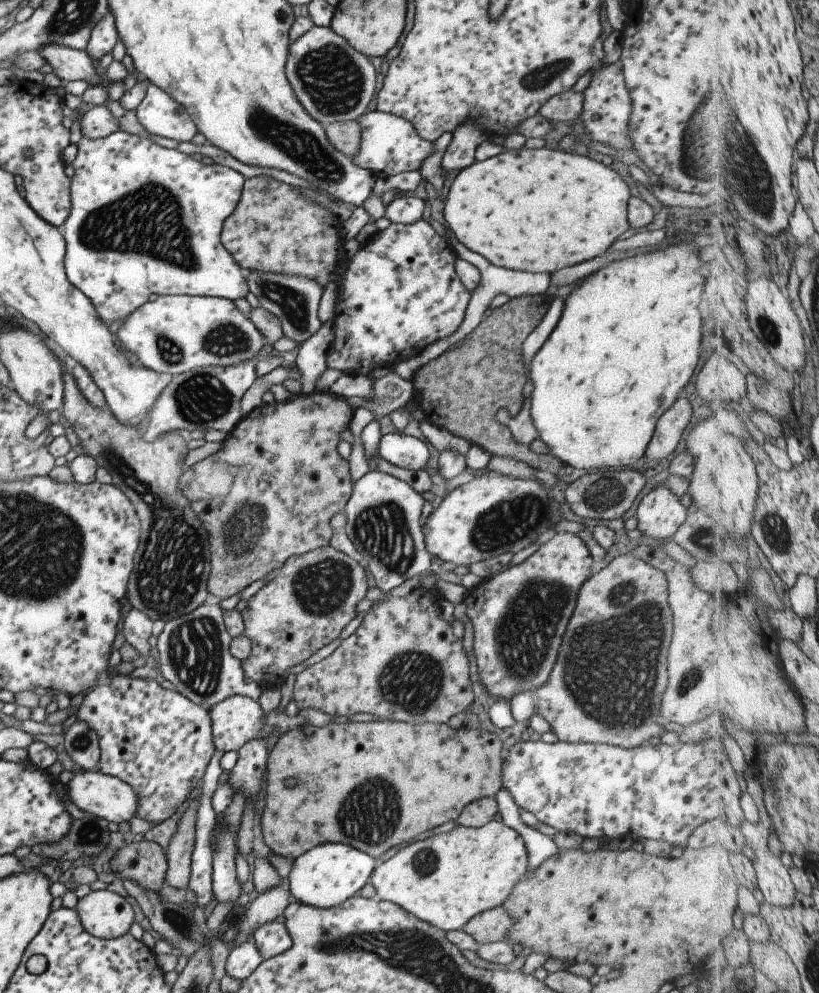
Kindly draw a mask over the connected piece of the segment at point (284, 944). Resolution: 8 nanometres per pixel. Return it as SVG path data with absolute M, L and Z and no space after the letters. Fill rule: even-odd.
M274 920L255 929L251 940L259 950L262 960L276 956L290 946L290 939L286 934L284 924L279 924Z

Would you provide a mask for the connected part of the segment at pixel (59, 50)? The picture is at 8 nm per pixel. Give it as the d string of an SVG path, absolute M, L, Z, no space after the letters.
M55 42L37 50L61 82L83 80L89 87L102 82L102 74L83 52L58 46Z

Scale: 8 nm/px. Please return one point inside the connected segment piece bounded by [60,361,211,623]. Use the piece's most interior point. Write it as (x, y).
(170, 567)

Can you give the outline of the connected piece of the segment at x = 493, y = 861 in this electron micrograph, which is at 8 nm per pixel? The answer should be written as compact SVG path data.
M496 817L477 829L456 825L445 834L417 840L386 859L377 864L368 881L375 889L375 898L397 904L409 915L447 933L461 929L473 916L508 899L512 889L526 874L527 852L521 836Z

